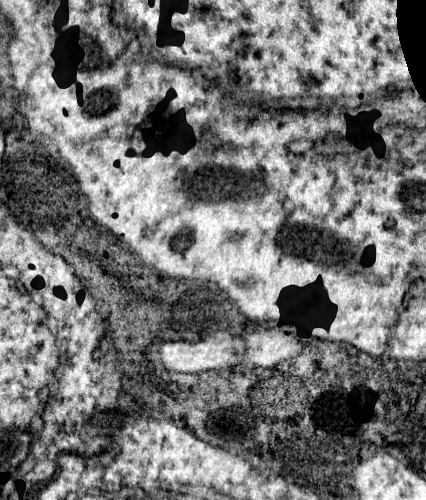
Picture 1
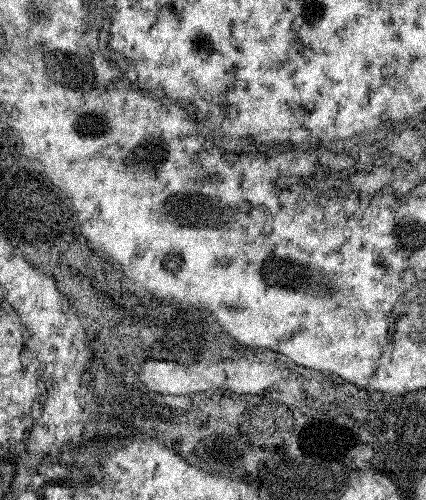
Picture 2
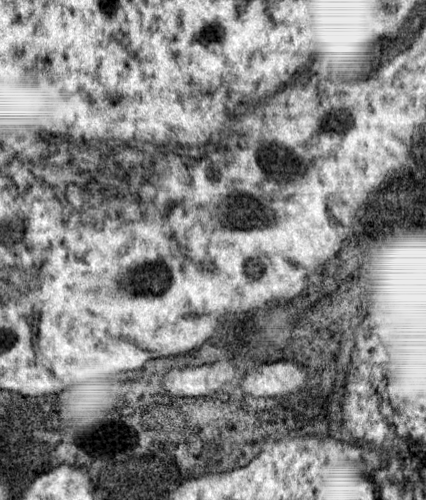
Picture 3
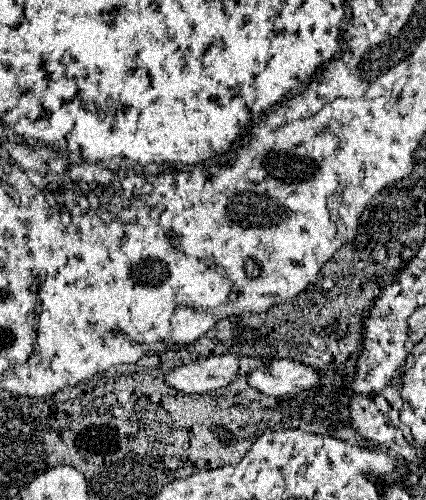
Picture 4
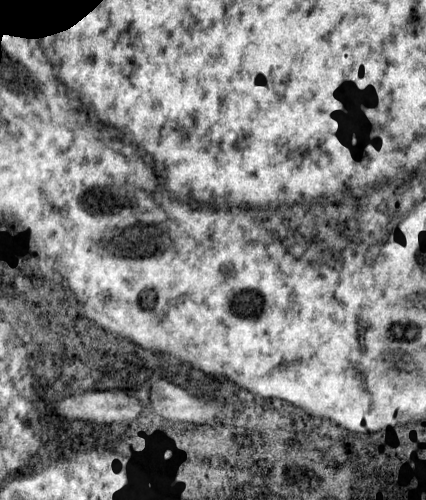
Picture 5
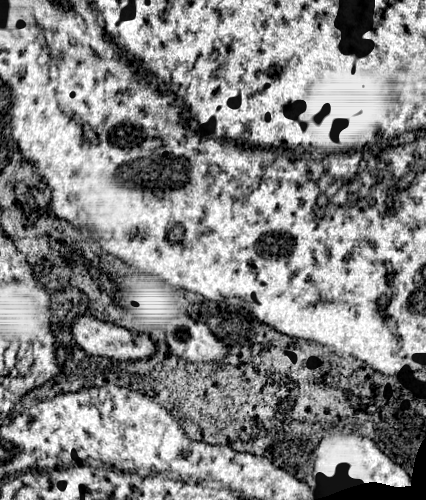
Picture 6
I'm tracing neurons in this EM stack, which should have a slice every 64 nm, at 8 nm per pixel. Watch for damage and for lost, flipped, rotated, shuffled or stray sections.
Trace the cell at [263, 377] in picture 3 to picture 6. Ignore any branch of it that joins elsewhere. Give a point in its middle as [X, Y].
[97, 338]

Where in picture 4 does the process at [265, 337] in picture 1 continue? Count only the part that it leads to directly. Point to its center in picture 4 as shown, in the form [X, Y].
[216, 373]

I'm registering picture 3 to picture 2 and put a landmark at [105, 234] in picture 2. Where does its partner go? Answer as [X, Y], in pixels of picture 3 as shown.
[321, 237]

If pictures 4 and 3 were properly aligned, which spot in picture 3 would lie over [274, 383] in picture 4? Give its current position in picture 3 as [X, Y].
[279, 385]

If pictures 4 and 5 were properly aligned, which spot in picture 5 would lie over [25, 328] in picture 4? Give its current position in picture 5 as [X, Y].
[374, 364]

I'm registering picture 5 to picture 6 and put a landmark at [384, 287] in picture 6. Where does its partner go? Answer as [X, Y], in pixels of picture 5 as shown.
[353, 345]

